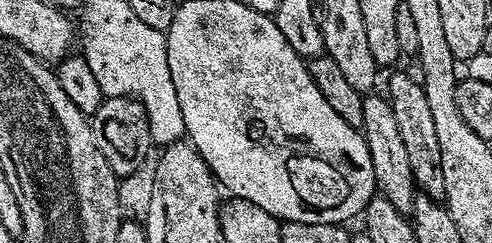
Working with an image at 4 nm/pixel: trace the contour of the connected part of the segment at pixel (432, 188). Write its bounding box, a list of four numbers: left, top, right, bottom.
[388,72,446,201]

